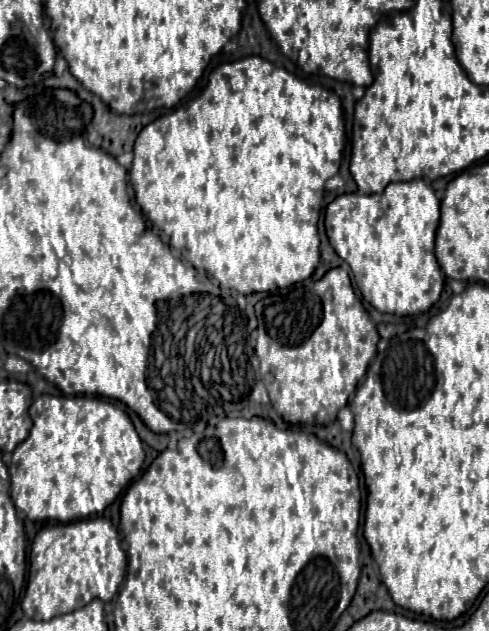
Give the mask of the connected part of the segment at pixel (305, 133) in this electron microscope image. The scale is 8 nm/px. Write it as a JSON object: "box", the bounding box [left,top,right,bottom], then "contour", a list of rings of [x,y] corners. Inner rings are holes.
{"box":[130,56,344,306],"contour":[[[260,56],[240,58],[234,62],[216,66],[210,72],[208,84],[200,92],[200,96],[196,96],[184,106],[174,108],[168,114],[162,114],[160,118],[156,118],[154,122],[150,122],[140,130],[134,142],[134,160],[130,170],[130,184],[134,188],[134,196],[138,202],[138,204],[132,204],[132,208],[142,216],[146,224],[146,232],[142,236],[160,236],[164,244],[172,246],[170,247],[172,256],[180,260],[184,266],[196,270],[196,278],[200,282],[202,292],[206,292],[206,286],[208,286],[214,294],[220,294],[228,306],[237,306],[238,295],[272,292],[276,288],[286,288],[294,282],[300,282],[312,276],[320,260],[320,238],[318,238],[316,224],[322,208],[324,184],[328,178],[338,174],[342,150],[344,150],[344,122],[342,122],[340,98],[334,92],[328,92],[319,85],[306,84],[306,81],[286,72],[284,68],[276,68],[268,60],[262,60]]]}

